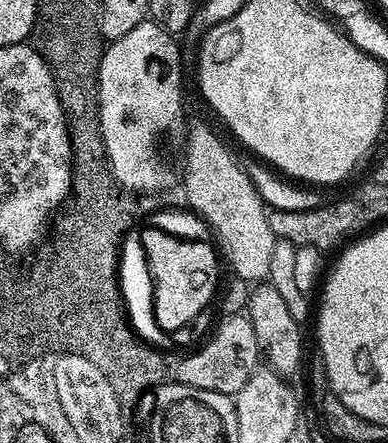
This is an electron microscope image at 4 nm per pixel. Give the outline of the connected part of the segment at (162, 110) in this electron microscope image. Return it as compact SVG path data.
M146 18L142 24L135 26L128 34L123 34L123 38L112 41L102 51L101 65L97 75L97 113L101 124L101 137L105 143L105 159L109 166L109 171L113 174L113 179L117 181L122 189L133 192L165 192L173 183L179 180L179 164L173 159L178 159L179 153L187 143L187 123L185 124L185 100L181 97L181 52L177 49L174 33L161 28L154 20Z

